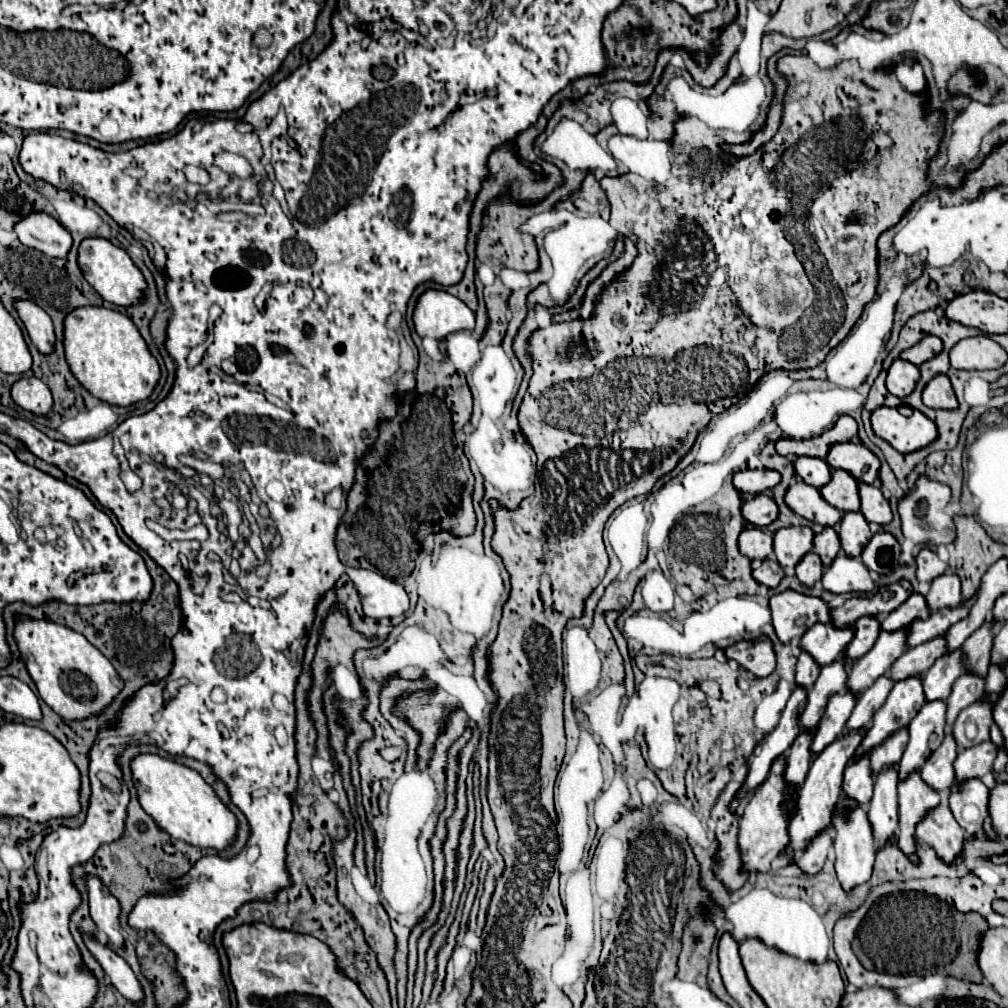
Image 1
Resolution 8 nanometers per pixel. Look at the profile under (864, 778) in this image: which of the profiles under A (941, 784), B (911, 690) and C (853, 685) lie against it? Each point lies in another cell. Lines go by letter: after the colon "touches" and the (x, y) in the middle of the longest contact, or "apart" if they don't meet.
A: apart
B: touches (860, 756)
C: apart

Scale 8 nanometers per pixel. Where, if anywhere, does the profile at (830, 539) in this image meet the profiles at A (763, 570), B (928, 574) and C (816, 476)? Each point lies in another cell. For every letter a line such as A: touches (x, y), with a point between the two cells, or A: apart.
A: apart
B: apart
C: apart

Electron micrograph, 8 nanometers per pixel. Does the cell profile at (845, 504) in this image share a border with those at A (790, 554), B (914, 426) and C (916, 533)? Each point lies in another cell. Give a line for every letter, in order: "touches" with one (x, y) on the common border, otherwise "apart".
A: apart
B: apart
C: apart

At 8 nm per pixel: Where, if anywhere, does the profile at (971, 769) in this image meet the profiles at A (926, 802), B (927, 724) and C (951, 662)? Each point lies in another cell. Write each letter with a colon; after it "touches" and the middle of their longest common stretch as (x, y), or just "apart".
A: apart
B: apart
C: apart

